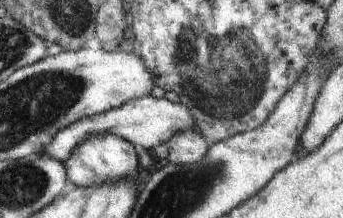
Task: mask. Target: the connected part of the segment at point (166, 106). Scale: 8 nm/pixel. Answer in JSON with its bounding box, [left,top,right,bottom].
[40,95,195,162]

